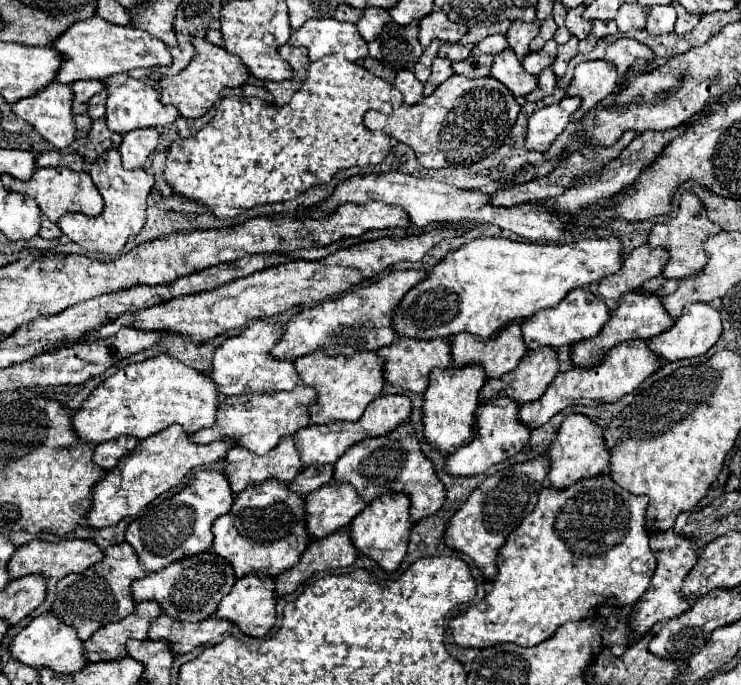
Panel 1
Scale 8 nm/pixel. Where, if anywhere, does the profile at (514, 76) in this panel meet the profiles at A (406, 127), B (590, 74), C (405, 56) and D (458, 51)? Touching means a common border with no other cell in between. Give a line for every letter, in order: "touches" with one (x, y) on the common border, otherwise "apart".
A: touches (504, 85)
B: apart
C: apart
D: apart

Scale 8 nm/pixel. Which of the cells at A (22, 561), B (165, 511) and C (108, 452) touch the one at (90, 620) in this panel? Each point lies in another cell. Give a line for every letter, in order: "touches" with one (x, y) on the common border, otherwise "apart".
A: touches (85, 569)
B: touches (136, 556)
C: apart

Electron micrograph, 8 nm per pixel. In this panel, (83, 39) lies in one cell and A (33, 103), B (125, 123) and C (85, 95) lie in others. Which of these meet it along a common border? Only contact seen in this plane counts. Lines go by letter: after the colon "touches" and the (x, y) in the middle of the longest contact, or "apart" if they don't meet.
A: touches (62, 83)
B: touches (116, 74)
C: touches (88, 79)

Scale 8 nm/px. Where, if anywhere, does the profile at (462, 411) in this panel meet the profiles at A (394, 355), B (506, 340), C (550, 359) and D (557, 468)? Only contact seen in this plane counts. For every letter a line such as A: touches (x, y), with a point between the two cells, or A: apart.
A: touches (430, 372)
B: touches (471, 365)
C: touches (480, 390)
D: apart

